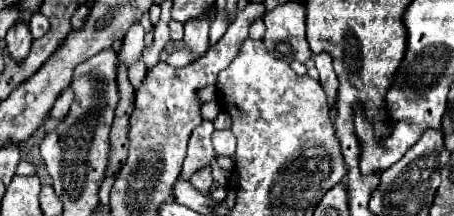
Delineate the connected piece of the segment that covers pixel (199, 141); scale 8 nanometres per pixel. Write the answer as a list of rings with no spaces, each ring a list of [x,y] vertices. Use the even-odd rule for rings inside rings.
[[[201,122],[195,130],[193,136],[189,138],[189,150],[187,158],[183,162],[183,172],[185,180],[189,180],[197,170],[207,168],[215,156],[213,144],[211,144],[211,134],[213,134],[213,122]]]

